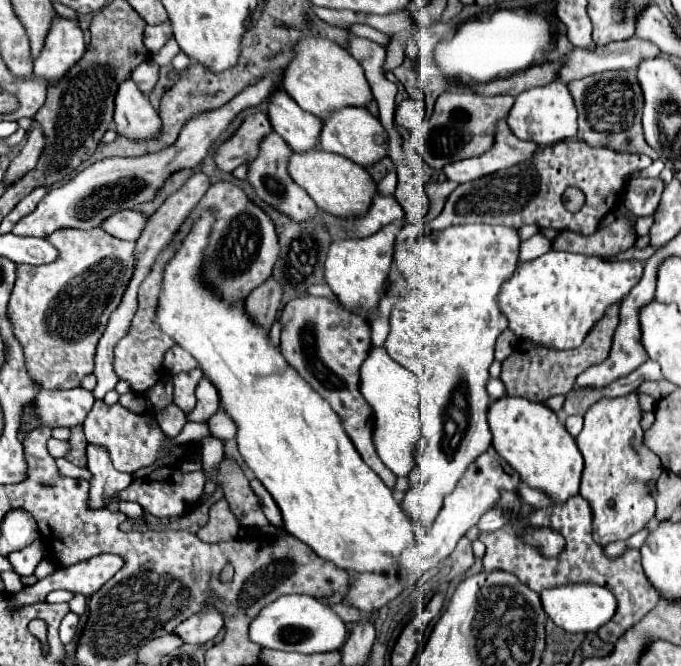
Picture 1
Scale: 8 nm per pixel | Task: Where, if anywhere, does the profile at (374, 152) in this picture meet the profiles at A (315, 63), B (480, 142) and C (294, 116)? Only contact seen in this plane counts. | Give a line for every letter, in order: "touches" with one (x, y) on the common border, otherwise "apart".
A: touches (344, 108)
B: apart
C: touches (320, 134)

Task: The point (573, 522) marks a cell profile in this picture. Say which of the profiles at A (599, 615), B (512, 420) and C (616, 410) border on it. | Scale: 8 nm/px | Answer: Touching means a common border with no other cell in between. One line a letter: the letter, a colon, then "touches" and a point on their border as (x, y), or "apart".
A: touches (587, 582)
B: touches (564, 502)
C: touches (592, 520)

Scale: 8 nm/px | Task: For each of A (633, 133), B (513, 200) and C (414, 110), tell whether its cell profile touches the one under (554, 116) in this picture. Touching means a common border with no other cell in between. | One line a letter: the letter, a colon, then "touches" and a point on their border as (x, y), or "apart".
A: touches (575, 108)
B: touches (556, 142)
C: apart

